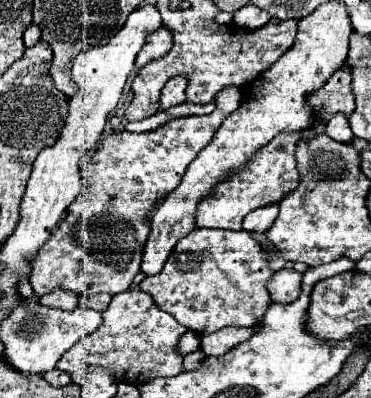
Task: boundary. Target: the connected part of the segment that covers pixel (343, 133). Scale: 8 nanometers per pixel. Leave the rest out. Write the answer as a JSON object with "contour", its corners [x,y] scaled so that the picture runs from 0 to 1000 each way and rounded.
{"contour":[[[898,289],[887,304],[881,304],[881,319],[876,319],[876,334],[914,354],[914,359],[946,359],[957,344],[951,344],[951,329],[941,319],[941,304],[930,299],[930,289]]]}

